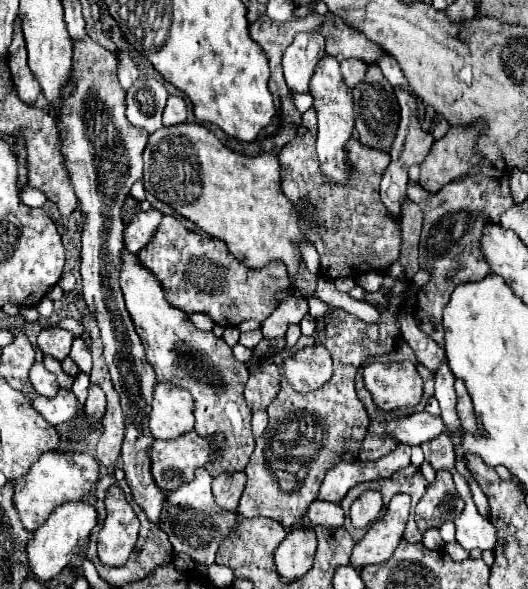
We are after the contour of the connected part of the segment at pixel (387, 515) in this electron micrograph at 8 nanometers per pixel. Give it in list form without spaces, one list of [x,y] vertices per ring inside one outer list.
[[[407,494],[393,496],[383,516],[355,544],[351,552],[351,564],[357,570],[369,564],[383,564],[391,558],[393,550],[403,538],[403,530],[409,518],[409,502],[411,500]]]

